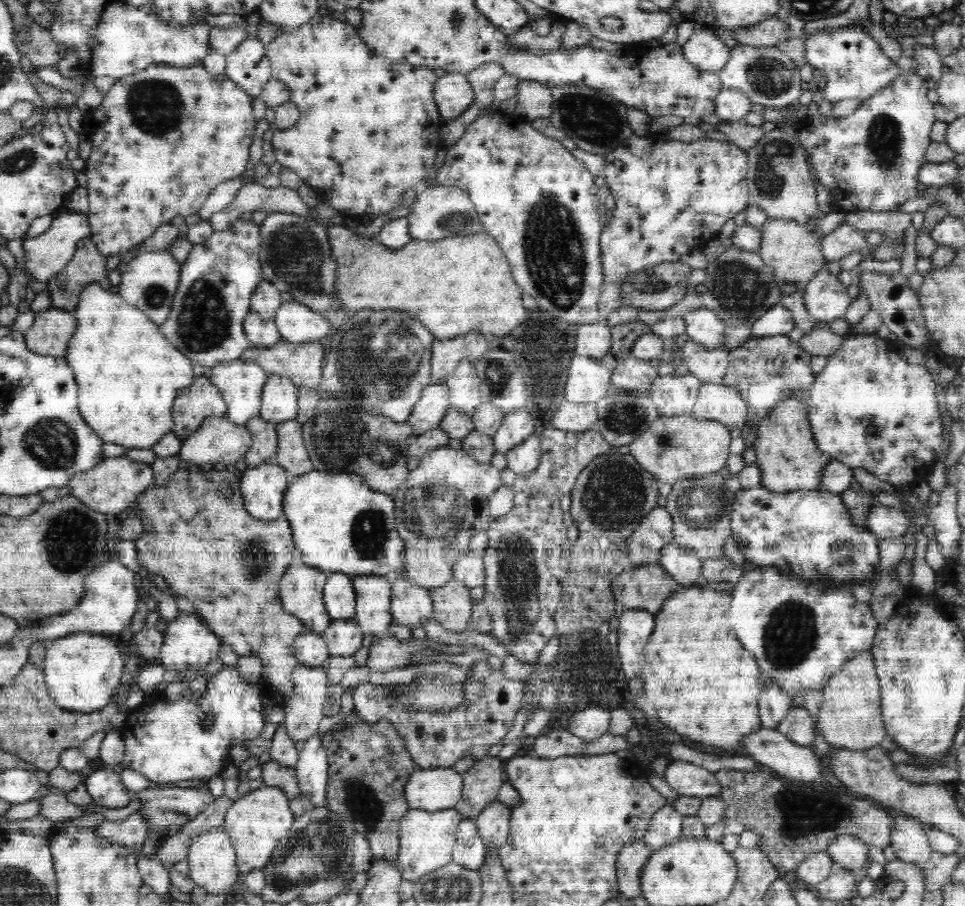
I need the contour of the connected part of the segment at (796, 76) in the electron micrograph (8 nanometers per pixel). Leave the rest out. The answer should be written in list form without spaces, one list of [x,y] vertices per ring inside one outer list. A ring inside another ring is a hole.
[[[740,45],[731,48],[726,66],[718,72],[722,88],[738,89],[753,103],[770,108],[785,107],[798,101],[806,86],[794,61],[786,55],[783,47]]]

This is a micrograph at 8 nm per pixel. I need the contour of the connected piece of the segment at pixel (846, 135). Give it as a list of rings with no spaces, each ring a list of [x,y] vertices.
[[[913,71],[901,74],[874,96],[864,100],[853,114],[835,118],[816,112],[812,116],[800,119],[792,126],[792,132],[799,144],[810,155],[815,180],[829,190],[832,210],[845,213],[854,211],[892,213],[894,208],[902,206],[906,200],[916,199],[916,192],[920,186],[918,172],[922,164],[927,163],[925,155],[928,145],[933,141],[932,126],[937,121],[933,110],[934,103],[928,101],[929,88],[925,79]]]

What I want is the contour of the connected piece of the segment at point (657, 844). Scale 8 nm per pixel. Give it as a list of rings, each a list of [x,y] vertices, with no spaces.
[[[666,805],[656,810],[649,820],[649,825],[643,840],[652,851],[658,851],[667,845],[672,845],[683,837],[683,818],[673,806]]]

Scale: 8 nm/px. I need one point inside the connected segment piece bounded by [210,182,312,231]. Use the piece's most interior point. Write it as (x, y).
(252, 196)

